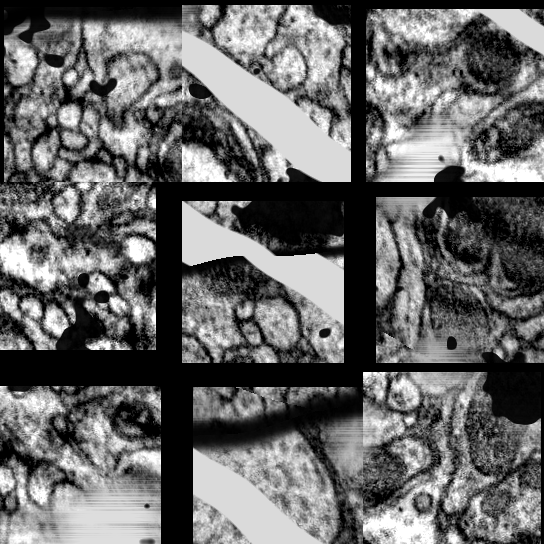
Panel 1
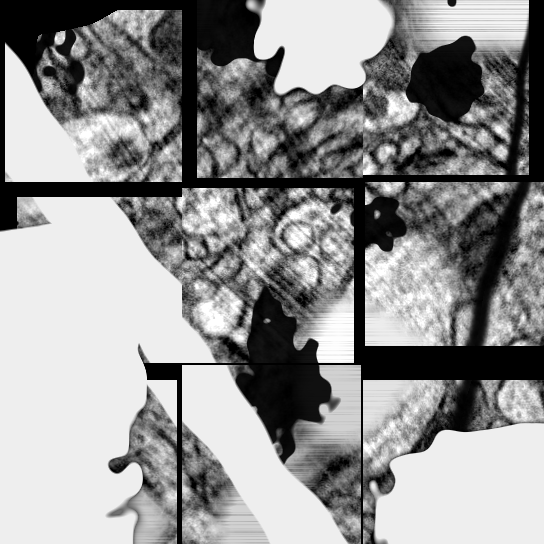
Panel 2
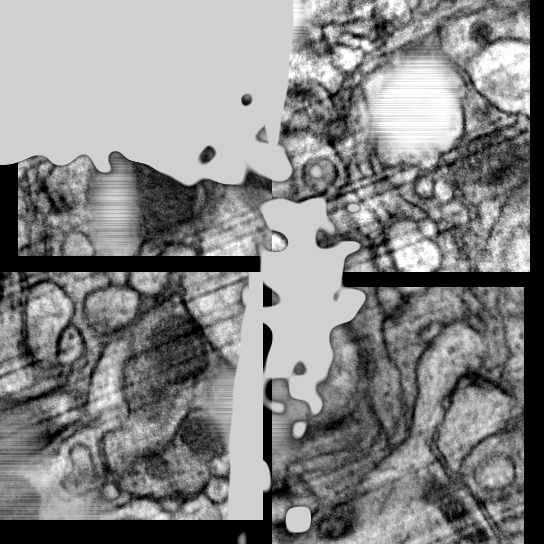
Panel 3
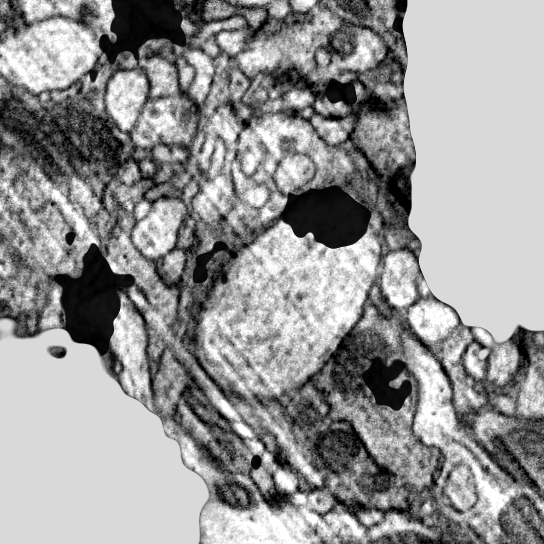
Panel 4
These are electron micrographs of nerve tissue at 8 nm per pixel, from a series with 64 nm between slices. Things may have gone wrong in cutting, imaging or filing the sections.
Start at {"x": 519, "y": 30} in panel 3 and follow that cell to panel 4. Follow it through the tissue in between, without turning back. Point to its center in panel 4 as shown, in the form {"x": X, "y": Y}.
{"x": 103, "y": 9}

